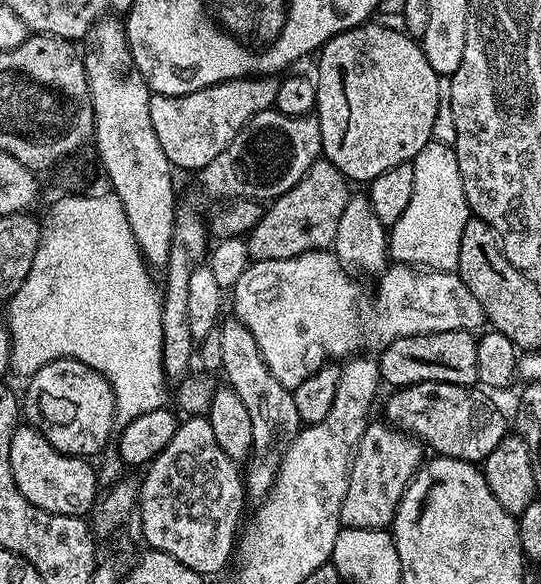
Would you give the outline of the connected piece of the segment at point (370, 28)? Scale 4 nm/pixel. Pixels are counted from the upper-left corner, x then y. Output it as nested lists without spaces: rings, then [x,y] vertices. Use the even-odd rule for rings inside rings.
[[[374,21],[342,31],[328,42],[330,55],[321,59],[327,67],[325,75],[316,76],[317,107],[325,110],[319,115],[323,155],[334,169],[354,184],[368,184],[375,177],[395,169],[395,165],[410,162],[433,139],[435,119],[439,113],[439,93],[442,80],[425,56],[420,42],[404,30],[380,27]]]

